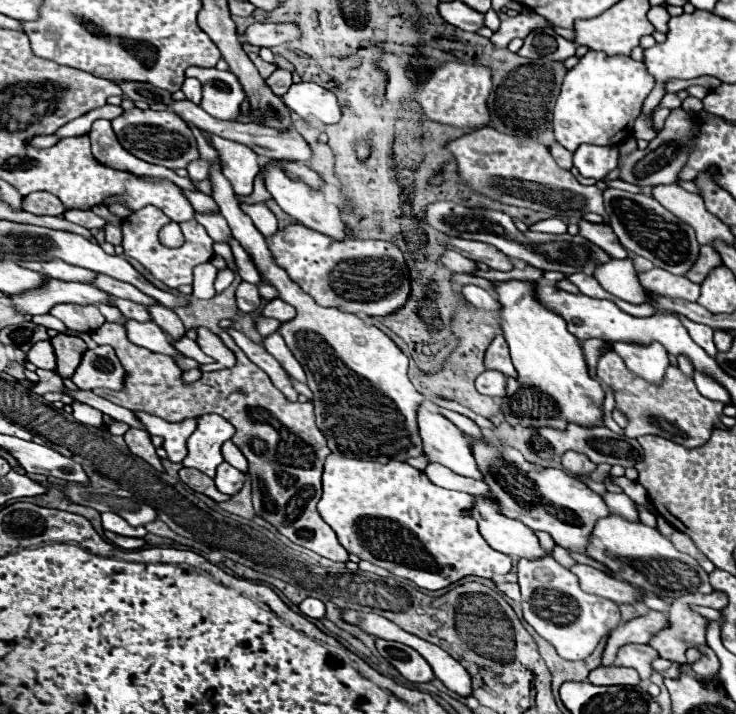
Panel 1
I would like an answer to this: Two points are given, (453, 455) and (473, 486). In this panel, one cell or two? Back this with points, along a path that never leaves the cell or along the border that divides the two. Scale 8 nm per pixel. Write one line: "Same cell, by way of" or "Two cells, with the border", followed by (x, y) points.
Two cells, with the border (429, 463), (444, 465), (453, 473), (463, 477), (482, 480)

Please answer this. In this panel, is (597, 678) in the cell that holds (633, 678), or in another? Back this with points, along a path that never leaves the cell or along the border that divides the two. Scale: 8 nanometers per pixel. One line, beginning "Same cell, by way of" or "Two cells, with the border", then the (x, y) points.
Same cell, by way of (615, 679)

